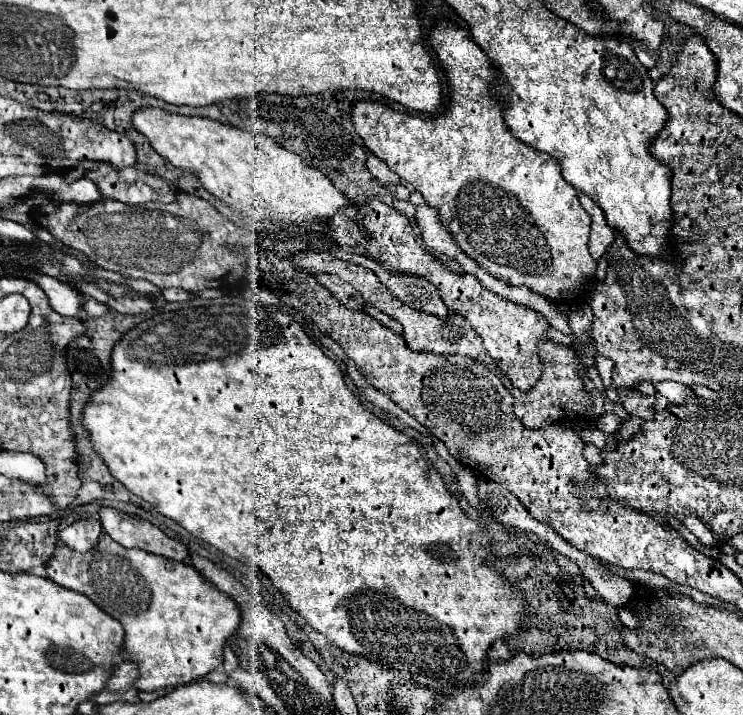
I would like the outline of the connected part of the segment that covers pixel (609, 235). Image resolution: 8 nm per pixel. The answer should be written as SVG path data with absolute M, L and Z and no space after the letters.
M578 194L580 198L580 206L584 206L584 210L590 214L590 242L588 242L588 248L590 248L590 256L594 260L600 260L600 256L606 252L606 248L614 242L614 232L612 228L606 224L606 218L604 218L604 212L598 208L596 202L592 202L586 194Z

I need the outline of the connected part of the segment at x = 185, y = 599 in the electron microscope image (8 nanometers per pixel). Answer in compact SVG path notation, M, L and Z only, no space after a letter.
M102 532L100 542L90 552L72 552L68 546L56 550L46 562L46 572L50 580L88 596L92 602L96 602L96 606L100 606L106 614L124 626L126 634L122 652L126 654L126 660L132 660L140 668L140 676L134 686L146 692L192 684L204 678L208 672L216 670L222 664L224 642L232 636L232 632L236 632L242 620L242 612L230 600L230 596L218 592L210 582L200 578L202 574L196 572L196 568L190 564L174 562L140 548L124 548L116 544L106 532Z

